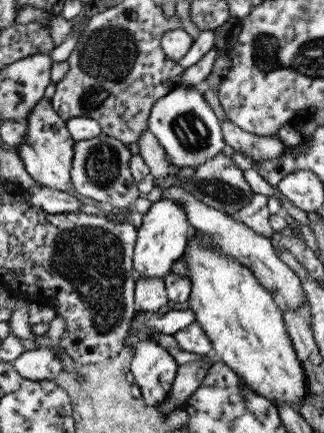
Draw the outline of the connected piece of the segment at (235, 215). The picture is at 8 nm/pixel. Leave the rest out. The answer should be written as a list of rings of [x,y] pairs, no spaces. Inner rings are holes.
[[[254,193],[248,204],[245,204],[240,210],[227,213],[227,215],[236,222],[241,222],[256,234],[269,239],[273,230],[268,222],[269,213],[266,208],[266,200],[266,195]]]

